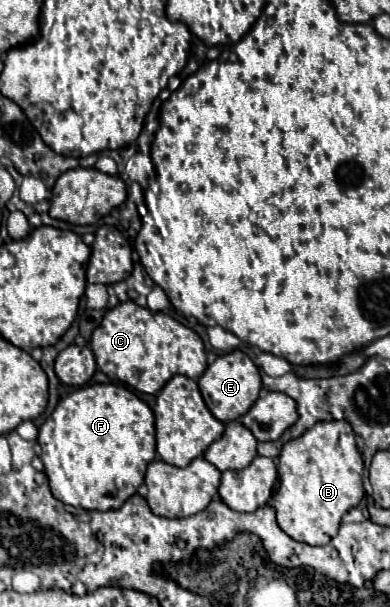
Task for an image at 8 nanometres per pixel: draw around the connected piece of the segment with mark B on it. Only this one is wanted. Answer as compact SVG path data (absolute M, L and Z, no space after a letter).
M329 421L329 423L315 423L309 431L305 431L299 439L293 439L289 443L285 443L281 455L279 455L279 485L277 485L277 491L273 493L273 507L277 511L277 523L279 527L295 541L303 541L307 545L327 545L335 535L337 535L337 529L339 529L339 523L341 523L341 517L351 509L351 507L357 507L359 501L363 499L363 459L361 459L361 453L355 445L355 433L351 429L351 425L347 421Z

